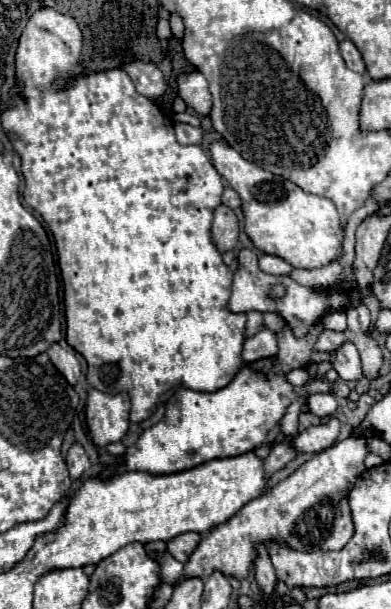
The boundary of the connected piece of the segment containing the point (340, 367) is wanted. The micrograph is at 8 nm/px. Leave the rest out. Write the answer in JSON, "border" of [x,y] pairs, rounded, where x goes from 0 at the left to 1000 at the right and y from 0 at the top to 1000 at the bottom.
{"border":[[[882,562],[854,581],[854,604],[875,624],[921,624],[931,617],[921,581],[900,562]]]}

